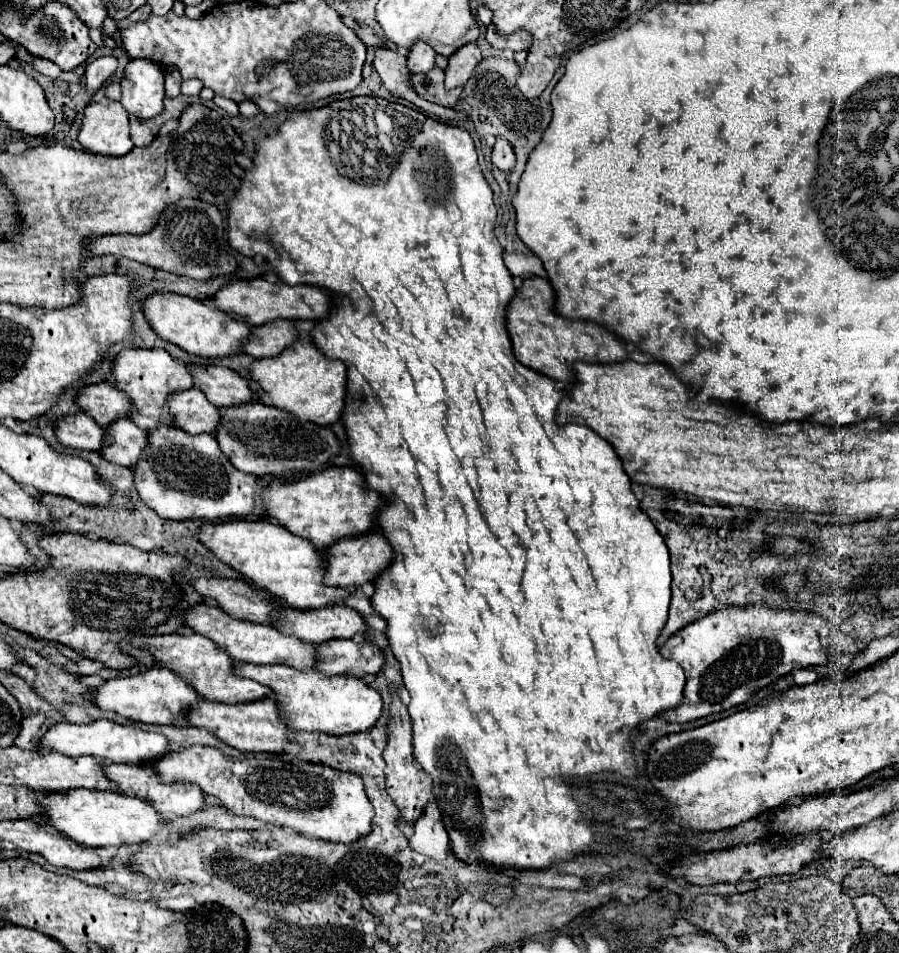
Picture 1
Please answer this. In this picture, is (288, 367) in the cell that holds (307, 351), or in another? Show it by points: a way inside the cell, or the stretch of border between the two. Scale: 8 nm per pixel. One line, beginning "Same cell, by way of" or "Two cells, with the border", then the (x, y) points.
Same cell, by way of (298, 359)

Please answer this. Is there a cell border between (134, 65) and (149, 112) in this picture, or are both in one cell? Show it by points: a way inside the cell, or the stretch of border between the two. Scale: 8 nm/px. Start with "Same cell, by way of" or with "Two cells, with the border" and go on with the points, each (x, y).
Same cell, by way of (142, 82)

